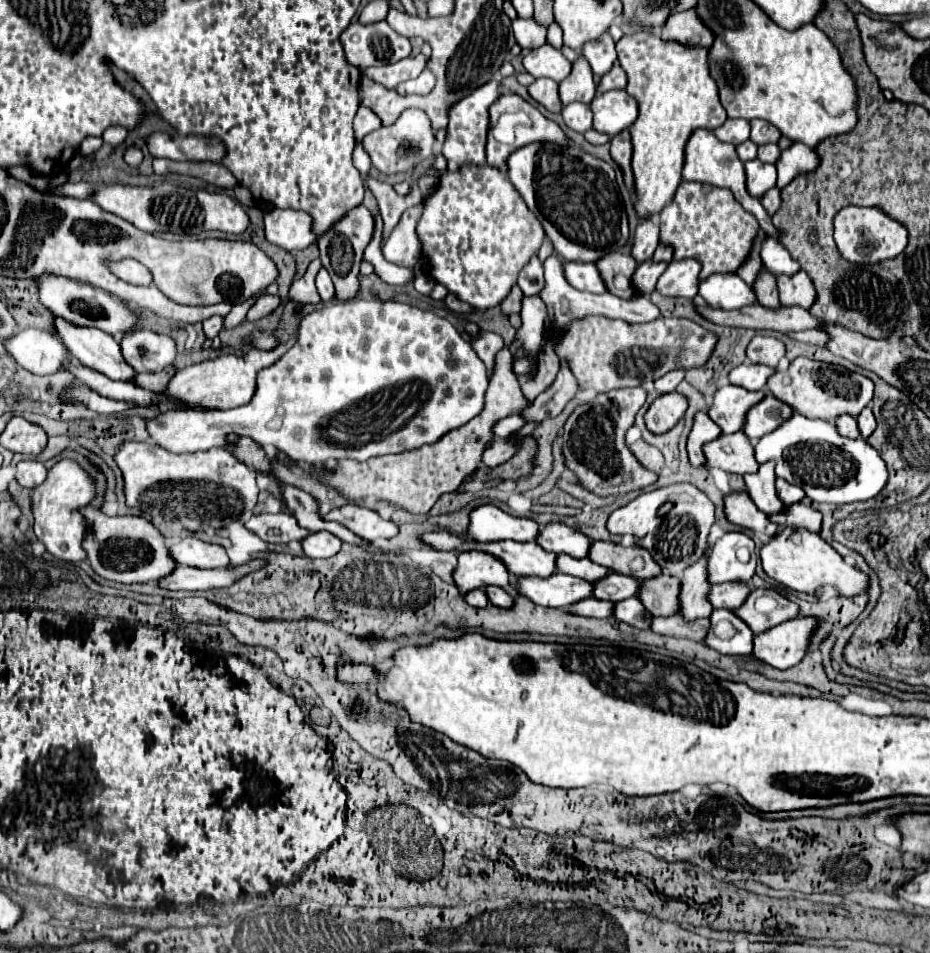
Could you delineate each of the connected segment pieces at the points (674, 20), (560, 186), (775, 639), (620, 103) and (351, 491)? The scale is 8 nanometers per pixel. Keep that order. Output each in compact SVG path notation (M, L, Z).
M695 8L683 10L679 14L671 14L661 30L663 40L677 40L687 46L711 46L713 34L703 24Z
M533 142L511 154L507 174L525 204L535 212L547 238L565 262L597 262L629 242L627 212L615 182L615 170L577 148Z
M799 616L773 630L761 632L753 642L753 656L779 670L787 670L803 660L817 626L819 618Z
M625 90L597 94L591 102L593 128L605 134L619 134L637 118L637 102Z
M503 348L497 354L495 372L485 394L483 410L475 418L471 418L471 422L459 426L459 430L451 430L451 434L443 434L439 442L419 446L419 450L405 450L403 454L385 454L379 458L369 458L365 462L337 460L335 470L327 470L325 464L311 464L311 470L317 478L325 480L347 500L357 502L375 496L393 506L405 508L411 514L427 514L439 500L439 496L455 492L465 480L465 476L477 470L477 464L481 462L487 444L495 440L493 426L505 416L511 416L513 412L521 414L529 406L531 402L521 392L515 374L511 374L511 352Z

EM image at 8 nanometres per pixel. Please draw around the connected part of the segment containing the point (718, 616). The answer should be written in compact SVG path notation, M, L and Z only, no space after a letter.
M713 610L713 614L711 614L711 626L715 626L719 620L729 620L735 626L737 632L731 638L723 640L723 638L717 638L715 632L713 632L713 628L711 628L711 632L705 638L705 644L709 648L721 652L721 654L749 656L751 654L751 638L753 638L751 628L745 622L741 622L741 618L735 616L731 610Z

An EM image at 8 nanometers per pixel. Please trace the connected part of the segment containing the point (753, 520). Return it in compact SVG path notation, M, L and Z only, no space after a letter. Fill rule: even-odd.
M737 492L737 494L725 496L725 514L727 514L729 522L739 524L753 532L765 532L769 536L775 536L777 528L779 528L769 520L767 514L757 510L757 506L747 496L747 492Z

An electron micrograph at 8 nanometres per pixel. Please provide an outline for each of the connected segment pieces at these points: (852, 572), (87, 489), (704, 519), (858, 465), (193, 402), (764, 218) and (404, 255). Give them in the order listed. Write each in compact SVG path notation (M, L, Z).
M803 528L779 530L779 534L761 548L761 562L763 562L763 570L773 580L777 580L783 586L793 588L797 592L815 594L819 588L823 588L827 584L837 586L837 590L843 598L853 598L853 596L869 592L869 576L865 572L861 572L855 566L849 566L841 558L841 554L837 554L819 534L813 534Z
M63 458L57 464L53 464L45 482L31 490L35 536L45 544L47 552L51 552L55 558L65 562L85 560L87 552L83 550L83 542L85 542L87 528L85 528L85 518L81 514L81 508L89 506L95 494L97 494L95 480L73 458Z
M681 482L639 494L633 502L609 516L607 528L613 534L631 534L635 544L647 548L651 556L661 564L663 574L681 578L683 570L707 552L707 536L713 522L713 502L697 486Z
M793 414L771 434L765 434L755 446L755 458L759 464L775 462L775 474L789 484L805 490L805 494L815 502L849 504L857 500L875 498L887 484L887 464L883 462L879 450L871 448L865 438L843 438L837 432L835 422L821 418L807 418L803 414Z
M287 340L287 342L279 342L279 346L275 346L275 350L251 348L243 356L225 354L225 356L219 356L215 360L205 360L201 364L195 364L195 366L189 366L189 368L183 368L183 370L177 370L177 374L173 376L173 380L167 386L167 394L171 394L173 398L185 402L187 406L205 406L205 408L217 408L217 410L229 410L229 408L243 406L255 394L255 378L257 378L257 372L261 368L271 366L293 344L295 344L295 340Z
M695 130L687 142L687 148L685 148L685 166L683 166L683 180L691 180L691 182L707 182L707 184L713 184L713 186L723 186L723 188L729 188L737 202L747 210L751 212L759 226L765 230L765 234L769 236L777 236L777 230L771 222L771 216L763 210L761 206L761 200L759 198L751 198L751 194L747 194L747 186L745 186L745 168L743 168L743 162L739 160L737 152L735 152L735 146L731 144L725 144L725 142L719 142L715 138L713 132L707 132L707 130Z
M423 202L407 208L399 220L399 224L395 226L395 230L391 232L391 236L387 238L385 246L383 246L383 256L399 266L415 266L415 262L421 258L421 242L417 238L417 222L419 222L419 214L423 214Z

